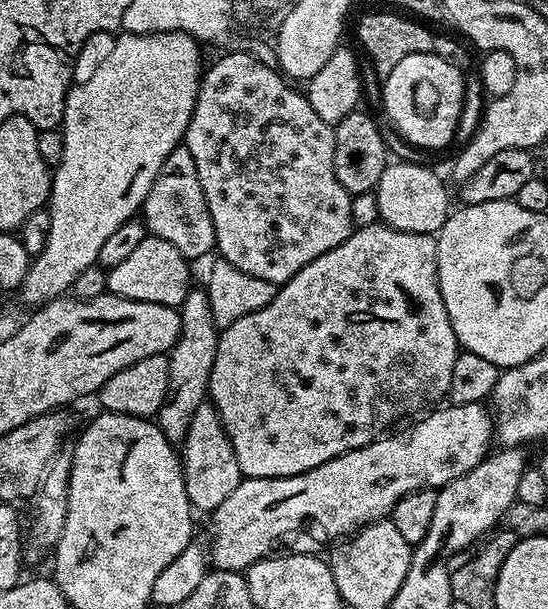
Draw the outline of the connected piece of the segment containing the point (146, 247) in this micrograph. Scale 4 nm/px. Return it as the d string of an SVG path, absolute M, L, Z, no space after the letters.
M147 237L120 265L106 271L106 289L111 295L119 295L132 301L148 301L156 305L181 308L184 297L192 289L191 264L168 241Z

